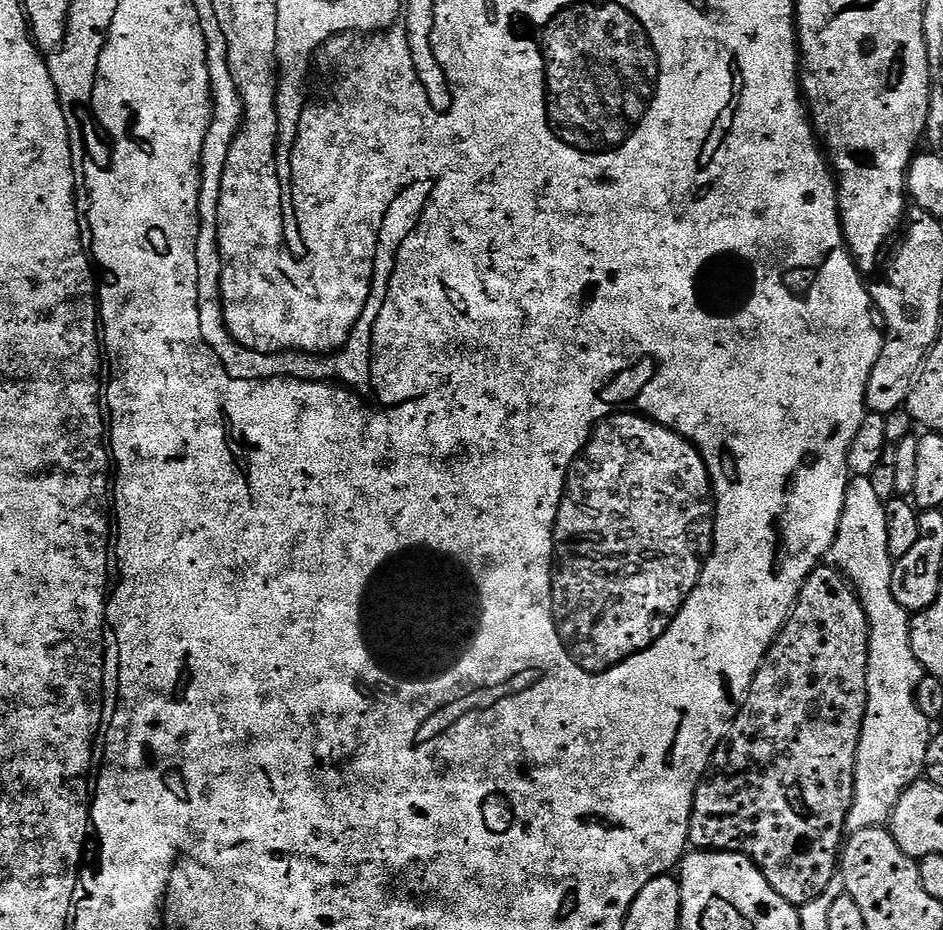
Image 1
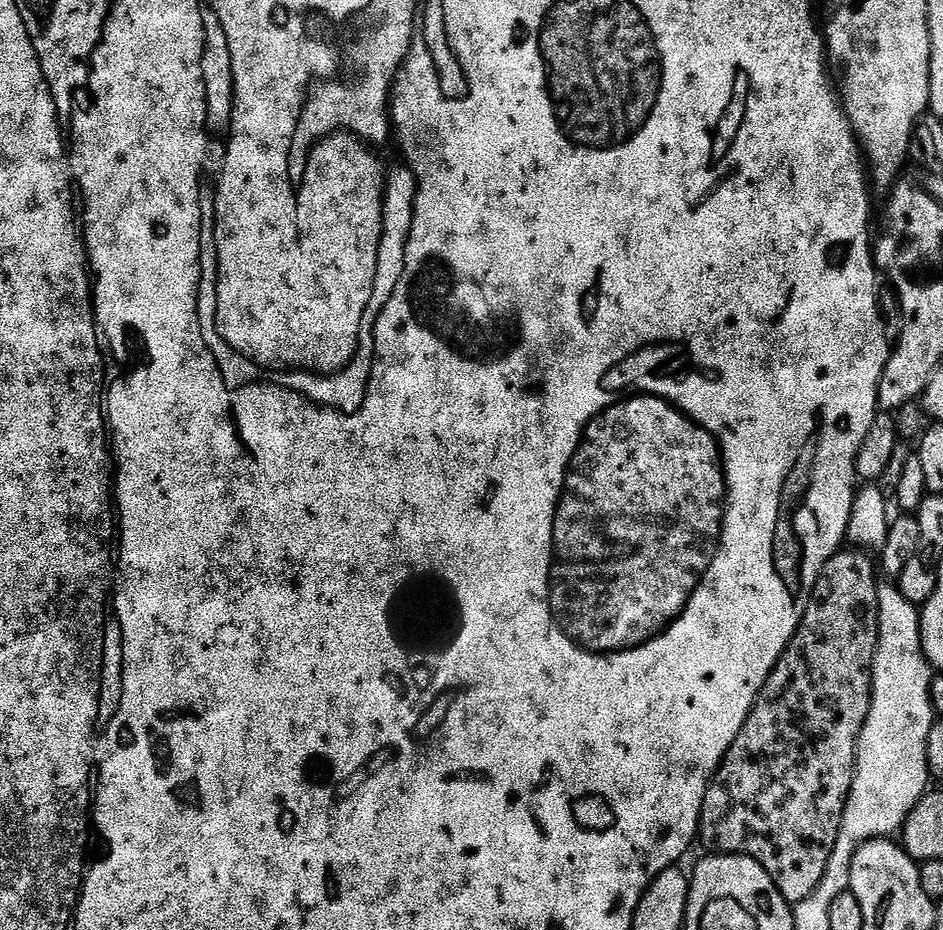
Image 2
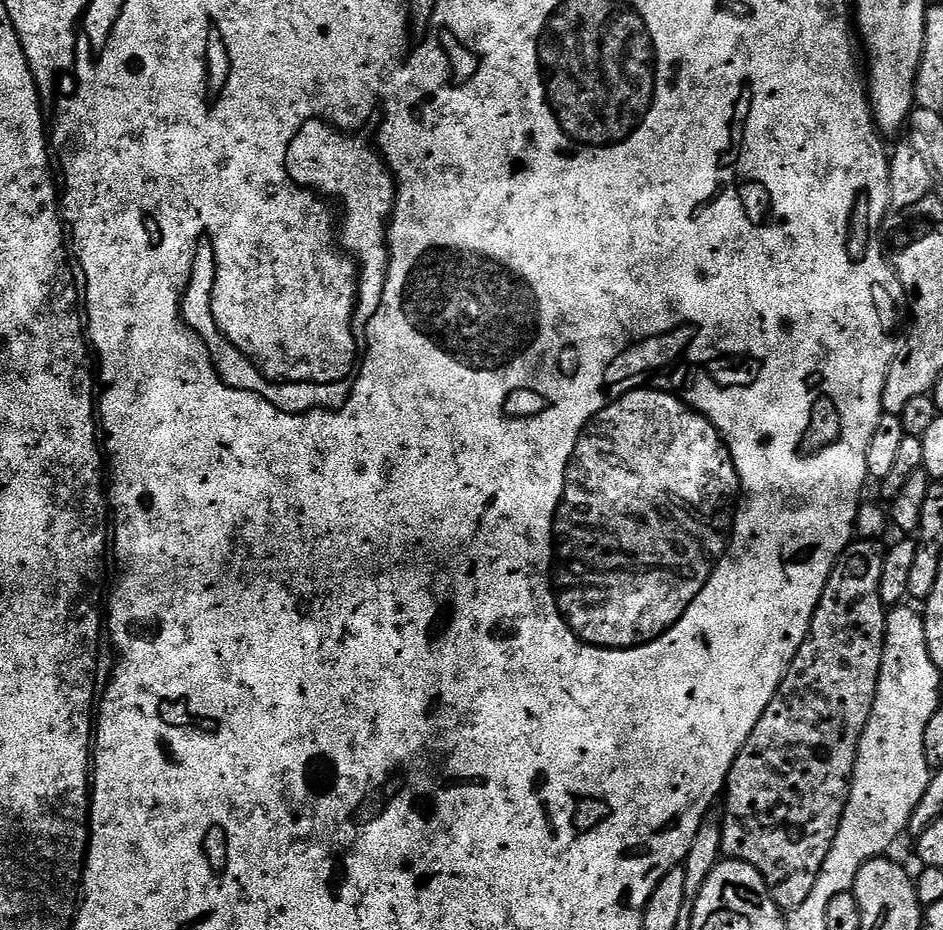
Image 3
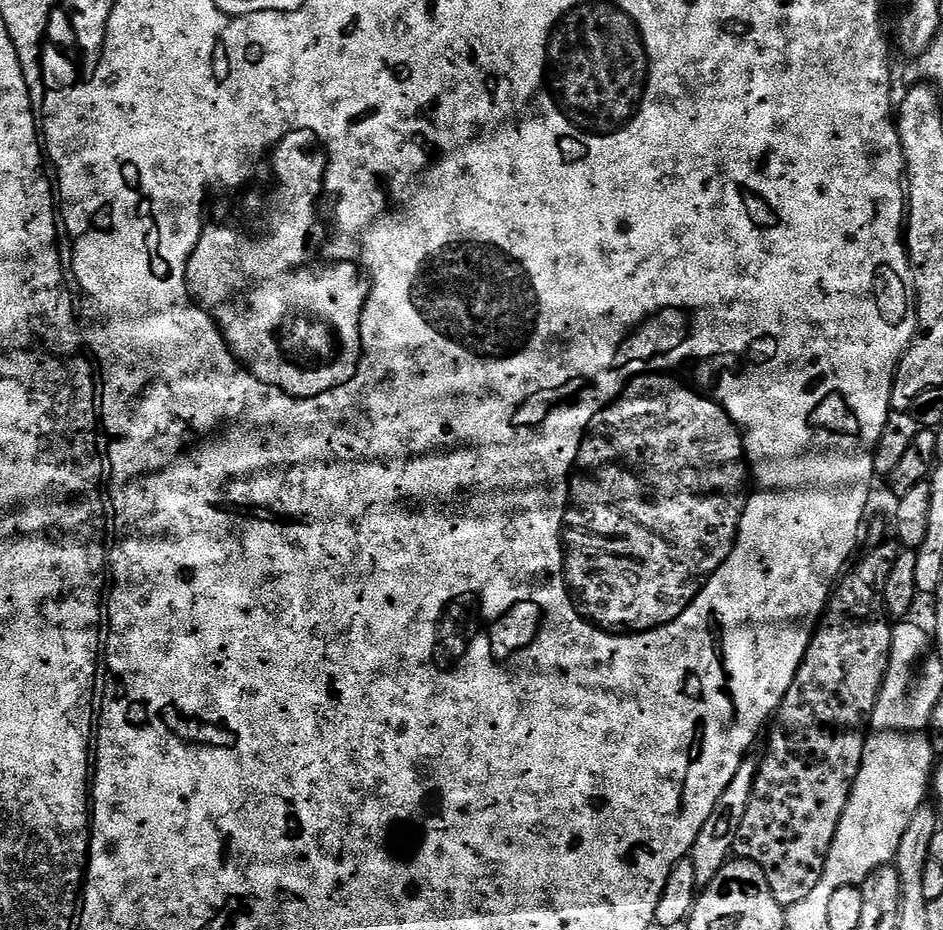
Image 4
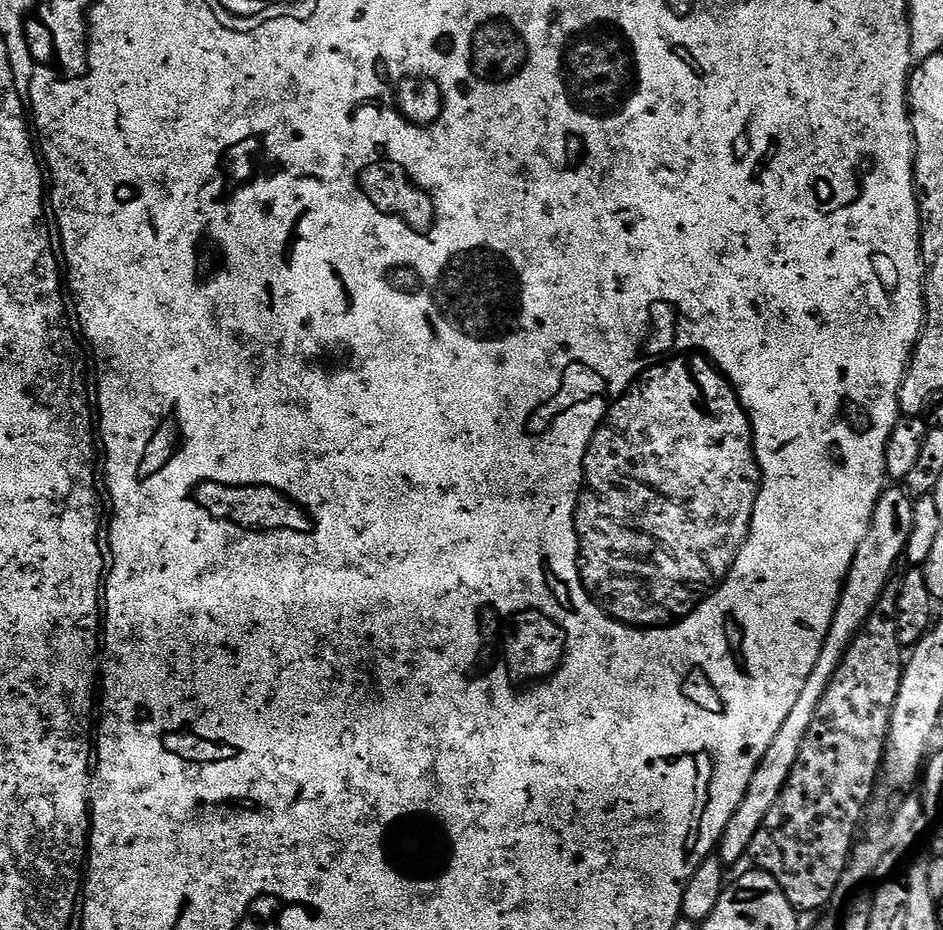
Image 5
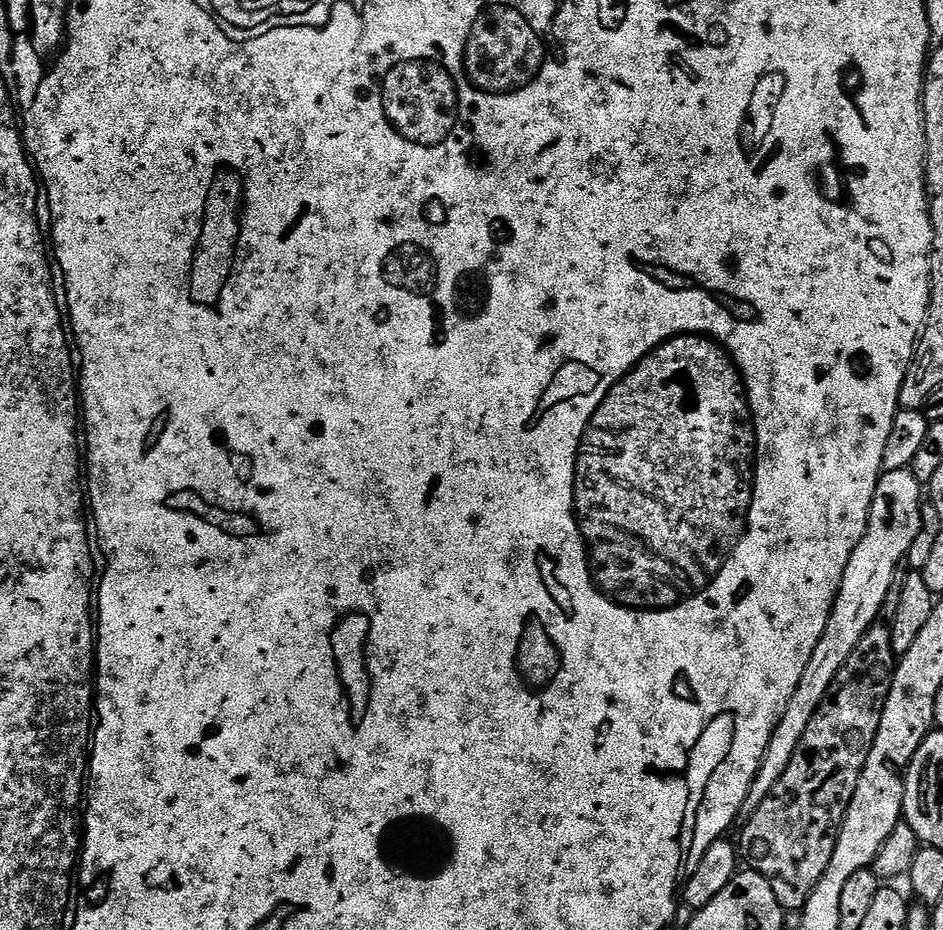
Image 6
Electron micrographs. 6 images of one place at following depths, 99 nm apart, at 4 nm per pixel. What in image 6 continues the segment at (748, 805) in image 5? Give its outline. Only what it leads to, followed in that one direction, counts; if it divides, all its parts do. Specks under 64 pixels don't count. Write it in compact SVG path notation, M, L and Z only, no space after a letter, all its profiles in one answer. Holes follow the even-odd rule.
M909 469L884 472L878 486L874 490L870 518L866 526L866 534L862 542L850 554L850 562L844 571L842 586L836 595L830 618L826 622L826 630L822 638L818 638L818 646L814 646L814 654L810 654L810 663L802 673L802 682L798 682L798 690L794 690L794 698L790 698L790 706L786 706L786 714L780 716L778 726L770 738L770 746L760 764L758 774L752 783L750 794L744 803L744 812L751 814L770 794L770 790L786 774L786 766L790 766L790 758L794 758L794 750L798 750L798 742L802 742L802 734L806 734L806 726L814 718L818 706L826 698L834 678L838 678L838 670L846 666L850 654L862 642L862 638L870 630L870 626L881 619L880 611L888 600L888 591L897 583L896 571L905 563L910 546L914 546L914 538L918 538L918 530L922 522L922 486L918 478Z

